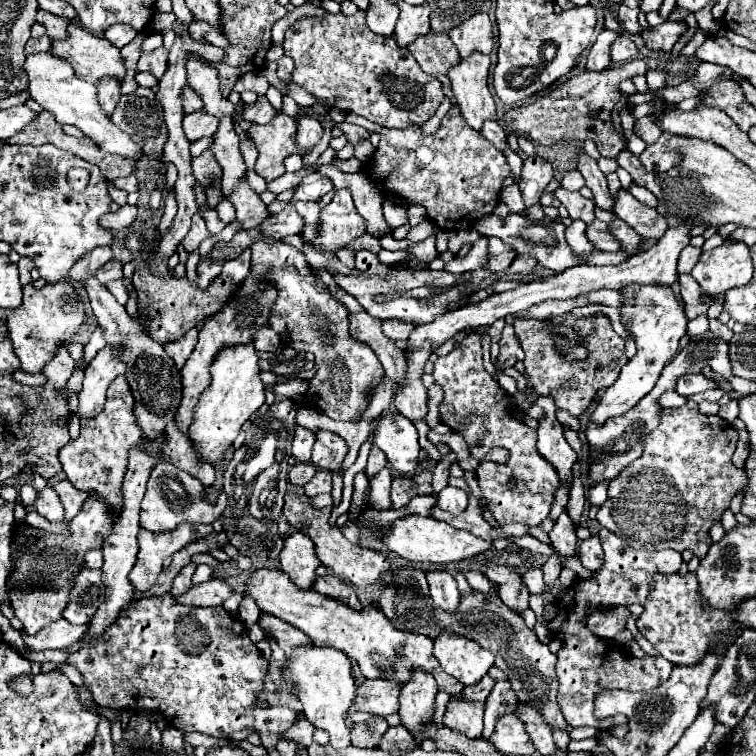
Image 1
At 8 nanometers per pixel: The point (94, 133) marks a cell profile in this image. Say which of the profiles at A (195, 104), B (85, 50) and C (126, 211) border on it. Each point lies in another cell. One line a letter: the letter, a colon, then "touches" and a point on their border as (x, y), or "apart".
A: apart
B: touches (71, 67)
C: apart

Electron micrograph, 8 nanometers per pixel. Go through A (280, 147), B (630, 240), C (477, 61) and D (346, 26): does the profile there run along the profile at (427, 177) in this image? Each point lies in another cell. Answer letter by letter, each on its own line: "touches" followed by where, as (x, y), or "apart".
A: apart
B: apart
C: touches (465, 120)
D: touches (377, 123)

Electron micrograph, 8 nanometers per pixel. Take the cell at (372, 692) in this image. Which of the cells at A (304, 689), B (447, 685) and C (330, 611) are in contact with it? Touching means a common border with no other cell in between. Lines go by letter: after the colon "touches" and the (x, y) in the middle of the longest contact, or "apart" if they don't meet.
A: touches (353, 698)
B: apart
C: touches (385, 676)

